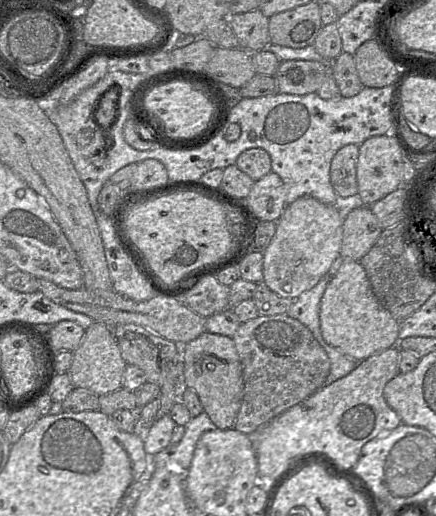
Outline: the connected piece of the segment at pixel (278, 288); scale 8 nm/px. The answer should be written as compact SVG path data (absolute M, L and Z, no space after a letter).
M303 196L286 206L276 222L276 233L263 253L263 282L282 298L297 299L312 289L340 256L344 213L335 206Z

